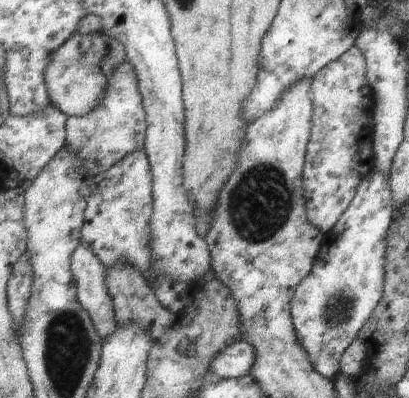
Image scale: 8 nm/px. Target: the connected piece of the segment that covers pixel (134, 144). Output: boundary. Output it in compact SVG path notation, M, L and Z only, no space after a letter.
M127 59L112 75L106 98L95 111L82 118L68 117L65 148L82 159L85 167L90 168L93 174L97 174L106 172L128 155L143 150L147 133L148 112L144 106L144 96L140 92L136 69Z

